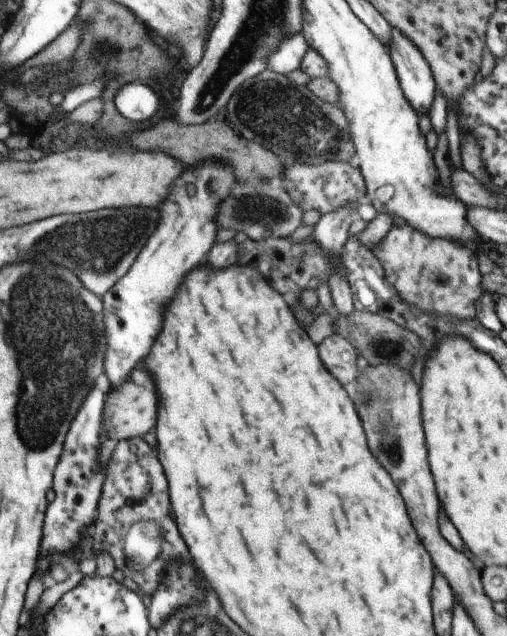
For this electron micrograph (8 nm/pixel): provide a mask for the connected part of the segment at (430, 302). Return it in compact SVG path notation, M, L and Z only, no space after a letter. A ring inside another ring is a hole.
M405 224L402 227L392 225L371 253L380 261L385 281L394 287L403 301L415 304L421 312L431 315L462 320L474 317L474 305L481 297L482 282L477 259L469 246L425 235Z

